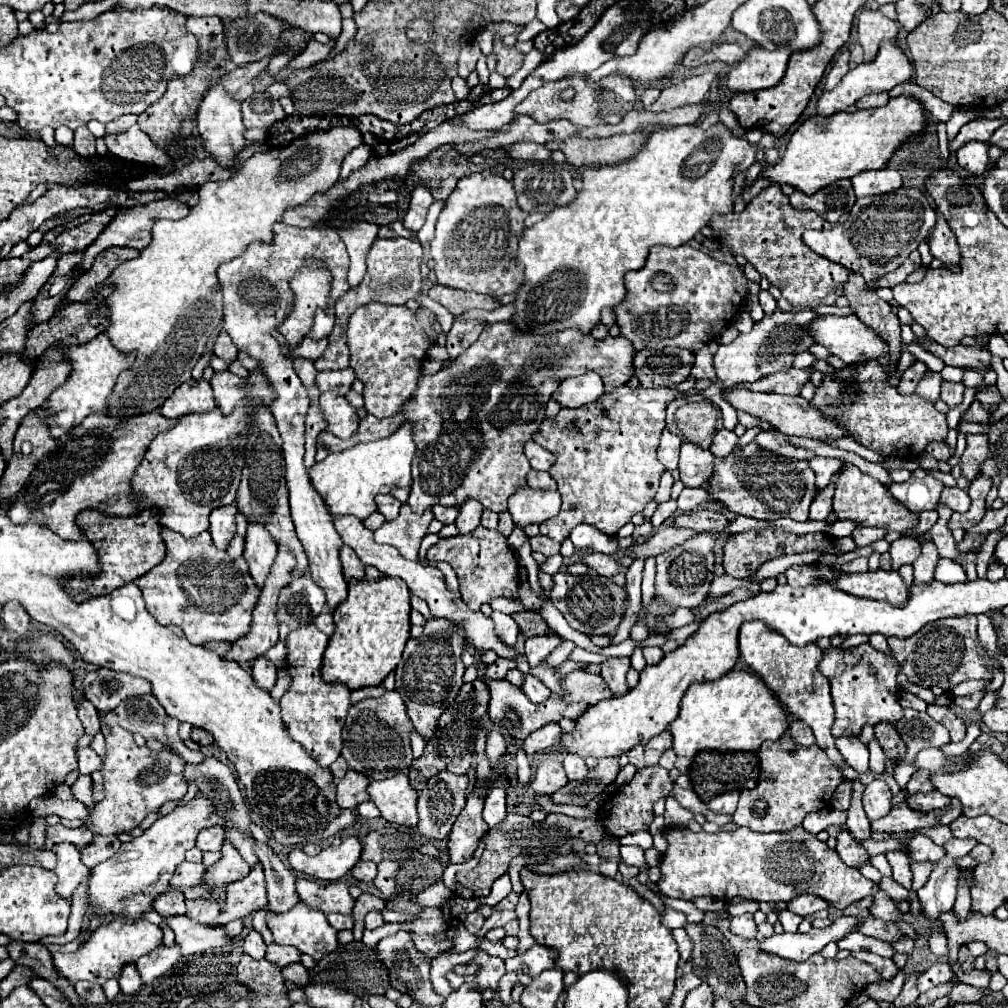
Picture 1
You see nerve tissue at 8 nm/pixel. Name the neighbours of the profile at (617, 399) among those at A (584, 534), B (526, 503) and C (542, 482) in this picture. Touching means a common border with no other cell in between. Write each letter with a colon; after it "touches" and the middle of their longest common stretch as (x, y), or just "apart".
A: touches (594, 526)
B: touches (559, 510)
C: touches (553, 479)

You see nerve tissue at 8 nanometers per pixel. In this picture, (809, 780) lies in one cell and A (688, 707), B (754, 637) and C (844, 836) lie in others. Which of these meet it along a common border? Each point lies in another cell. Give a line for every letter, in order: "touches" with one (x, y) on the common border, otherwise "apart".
A: touches (771, 740)
B: touches (828, 757)
C: apart

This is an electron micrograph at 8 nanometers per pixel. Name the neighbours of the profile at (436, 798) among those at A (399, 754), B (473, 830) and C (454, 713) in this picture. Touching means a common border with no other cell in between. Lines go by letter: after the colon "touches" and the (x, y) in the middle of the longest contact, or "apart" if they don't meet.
A: apart
B: touches (457, 816)
C: touches (441, 771)

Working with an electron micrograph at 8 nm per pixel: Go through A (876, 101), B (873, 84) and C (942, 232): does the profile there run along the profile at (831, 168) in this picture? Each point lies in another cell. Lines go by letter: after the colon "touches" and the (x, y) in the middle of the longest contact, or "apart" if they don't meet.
A: touches (875, 108)
B: touches (831, 115)
C: apart

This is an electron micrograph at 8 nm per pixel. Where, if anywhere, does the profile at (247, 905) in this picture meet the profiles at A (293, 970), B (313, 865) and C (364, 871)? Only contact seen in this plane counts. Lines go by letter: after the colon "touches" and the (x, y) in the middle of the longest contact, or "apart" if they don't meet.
A: apart
B: apart
C: apart

